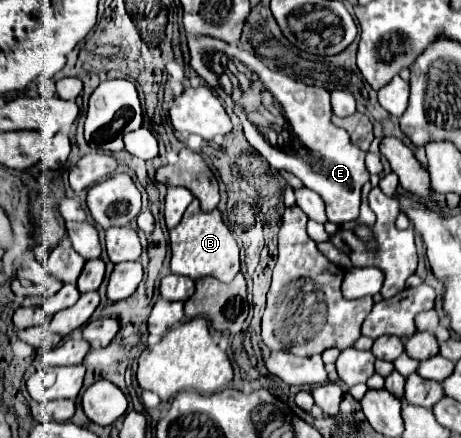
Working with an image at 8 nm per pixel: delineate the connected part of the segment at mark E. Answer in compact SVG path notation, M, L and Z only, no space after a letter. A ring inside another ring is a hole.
M188 35L188 47L190 47L190 65L192 69L218 93L218 97L222 97L232 109L234 113L240 117L242 125L244 125L244 135L248 139L248 143L276 169L286 169L290 173L294 173L304 187L316 191L324 203L326 203L326 215L332 223L346 223L358 217L358 209L360 209L360 189L362 185L368 181L368 171L364 167L364 151L358 149L356 145L352 145L348 132L337 127L331 121L332 108L330 103L330 93L322 87L314 87L314 85L304 85L300 81L290 79L288 75L284 75L282 71L270 71L258 57L240 51L236 45L228 45L222 41L216 41L212 37L192 37ZM216 53L222 53L226 57L238 59L242 61L250 71L254 71L264 87L274 95L274 99L280 103L286 121L292 127L292 135L296 135L296 143L292 143L292 147L272 147L266 139L262 139L262 135L258 133L256 125L248 121L246 113L242 111L242 107L236 107L232 97L226 95L226 91L222 89L218 75L212 71L212 59Z

